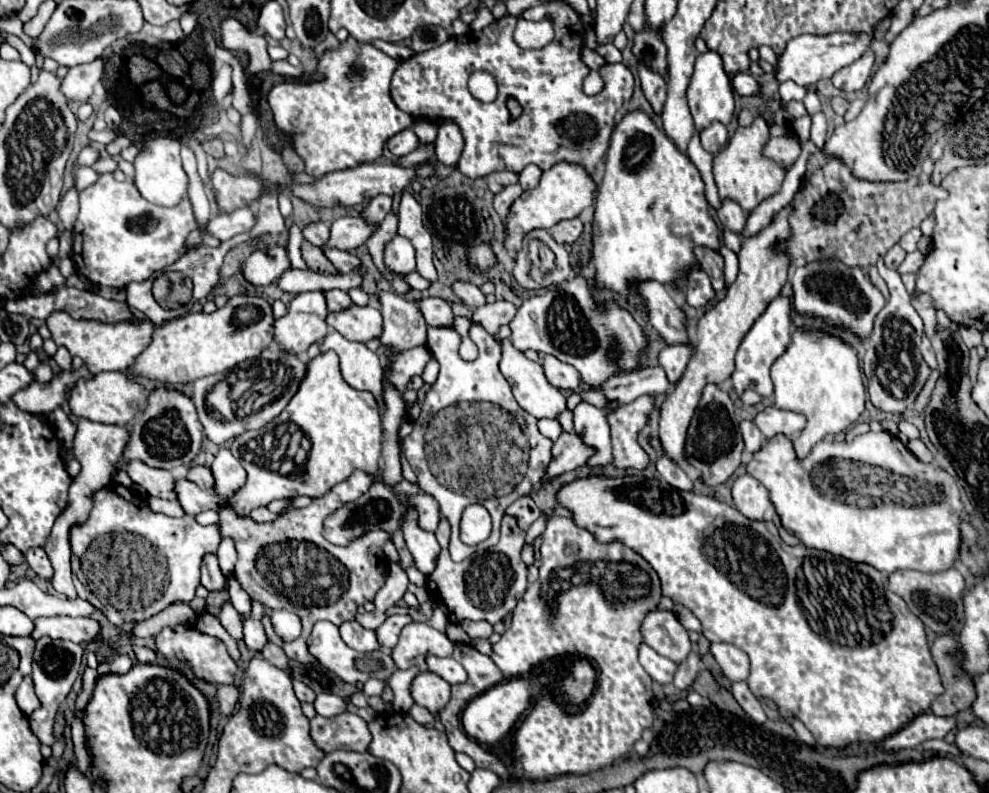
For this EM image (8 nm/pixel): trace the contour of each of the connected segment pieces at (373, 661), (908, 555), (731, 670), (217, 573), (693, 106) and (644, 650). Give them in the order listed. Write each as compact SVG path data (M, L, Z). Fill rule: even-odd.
M317 621L309 639L307 639L309 651L315 659L319 659L321 665L325 665L329 671L339 675L347 683L365 683L367 679L381 679L389 681L393 671L397 669L391 655L385 651L373 651L373 653L359 653L351 647L347 647L339 635L339 627L333 625L331 621Z
M869 431L855 437L851 443L819 441L805 459L795 459L791 439L775 435L775 439L769 439L753 455L747 465L747 473L769 489L783 527L801 539L805 547L829 551L847 561L867 563L883 573L893 573L897 569L939 573L951 569L959 557L963 503L955 479L945 469L919 461L895 435L887 431ZM869 465L879 465L893 473L929 483L923 487L915 485L915 489L911 489L911 485L901 489L893 483L895 477L887 477L885 483L883 475L891 475L889 471Z
M711 643L709 645L711 655L723 669L723 675L729 681L745 681L749 675L749 659L747 653L731 643Z
M207 553L203 557L203 563L201 563L201 585L207 587L209 591L217 591L217 589L225 587L225 577L223 577L223 573L219 569L217 555L213 555L213 553Z
M707 51L697 57L695 71L691 75L691 85L687 89L687 101L689 101L689 109L691 109L697 131L703 131L705 127L709 127L715 121L729 125L729 121L733 119L733 111L735 111L733 87L731 87L727 73L723 71L723 61L713 51Z
M641 645L639 647L639 663L643 665L643 669L651 675L653 681L657 681L659 685L667 685L673 681L673 675L677 671L677 665L671 663L671 659L661 657L657 651L653 651L649 645Z

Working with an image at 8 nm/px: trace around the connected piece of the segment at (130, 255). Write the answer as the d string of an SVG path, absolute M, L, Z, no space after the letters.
M103 173L97 183L87 187L79 195L79 217L73 229L73 261L79 273L83 273L89 281L93 279L93 285L111 285L111 287L125 287L131 281L143 281L149 279L155 271L175 263L183 255L183 239L197 227L197 221L193 217L193 207L189 199L183 199L183 203L175 207L159 207L155 203L149 203L141 197L133 181L119 183L111 173Z

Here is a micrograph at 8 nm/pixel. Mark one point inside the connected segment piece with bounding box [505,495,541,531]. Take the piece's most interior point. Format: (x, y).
(524, 510)

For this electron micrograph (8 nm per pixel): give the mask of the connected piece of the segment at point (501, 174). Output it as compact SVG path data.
M497 171L497 173L487 175L485 179L487 179L487 185L491 187L491 191L493 193L499 193L503 187L517 183L519 181L519 175L517 173L511 173L511 171Z

